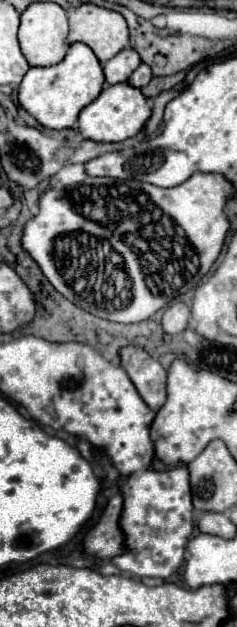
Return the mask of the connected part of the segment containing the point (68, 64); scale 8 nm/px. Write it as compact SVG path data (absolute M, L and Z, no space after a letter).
M74 43L60 63L50 67L30 67L20 83L18 101L32 117L38 119L40 125L48 129L76 129L78 113L100 95L102 87L104 73L100 61L88 45Z

